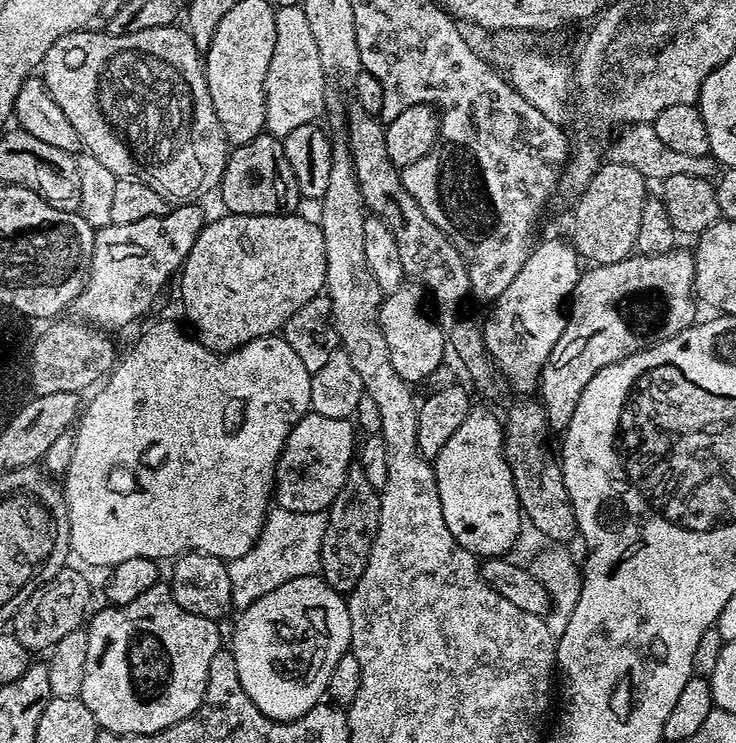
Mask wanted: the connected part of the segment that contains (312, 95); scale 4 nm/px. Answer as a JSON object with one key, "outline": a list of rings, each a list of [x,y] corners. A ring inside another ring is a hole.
{"outline":[[[301,5],[280,6],[274,18],[274,54],[270,57],[270,70],[266,72],[266,118],[267,135],[285,137],[298,126],[315,124],[325,115],[324,97],[326,77],[322,70],[322,58],[310,30]]]}

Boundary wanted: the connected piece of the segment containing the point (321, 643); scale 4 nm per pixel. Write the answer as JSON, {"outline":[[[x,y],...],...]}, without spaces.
{"outline":[[[319,575],[298,577],[263,594],[237,616],[230,651],[238,666],[242,690],[250,694],[250,702],[254,702],[264,716],[269,716],[271,720],[296,720],[325,699],[330,674],[334,674],[338,658],[346,655],[352,643],[348,601],[341,593]]]}

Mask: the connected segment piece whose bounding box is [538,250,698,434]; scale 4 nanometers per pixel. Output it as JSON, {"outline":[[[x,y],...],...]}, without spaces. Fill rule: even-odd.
{"outline":[[[673,250],[653,256],[633,254],[622,262],[597,264],[581,271],[580,281],[570,297],[570,311],[566,316],[562,338],[554,342],[554,350],[544,363],[538,385],[538,396],[548,412],[548,426],[553,433],[563,433],[568,427],[570,418],[574,418],[574,406],[578,406],[578,398],[582,398],[582,390],[586,390],[590,378],[594,378],[598,370],[625,360],[630,354],[638,354],[658,342],[674,338],[674,334],[697,323],[698,301],[692,286],[696,257],[691,251],[680,251]]]}

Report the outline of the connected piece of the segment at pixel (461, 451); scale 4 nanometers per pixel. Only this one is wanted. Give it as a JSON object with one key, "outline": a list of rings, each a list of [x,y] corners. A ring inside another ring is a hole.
{"outline":[[[480,406],[473,407],[466,422],[450,434],[446,446],[434,458],[436,481],[438,482],[438,498],[442,502],[442,518],[446,518],[446,526],[450,526],[450,534],[466,550],[470,550],[477,558],[489,556],[507,557],[508,552],[516,544],[516,535],[522,525],[522,509],[518,502],[518,494],[514,486],[514,478],[510,474],[510,466],[504,457],[504,425],[501,417]]]}

